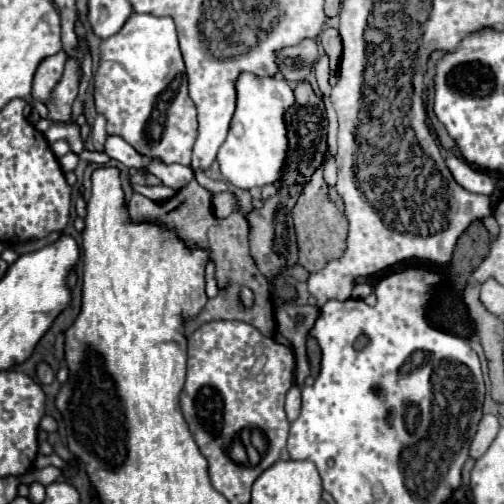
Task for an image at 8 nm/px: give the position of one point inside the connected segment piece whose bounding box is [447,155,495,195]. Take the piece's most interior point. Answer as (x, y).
(471, 179)

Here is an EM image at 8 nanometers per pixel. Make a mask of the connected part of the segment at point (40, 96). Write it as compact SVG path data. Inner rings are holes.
M59 51L55 57L45 57L39 63L39 69L35 71L35 77L33 77L33 93L31 93L33 99L37 99L37 101L49 99L53 87L57 85L57 81L63 75L65 61L67 61L67 53Z

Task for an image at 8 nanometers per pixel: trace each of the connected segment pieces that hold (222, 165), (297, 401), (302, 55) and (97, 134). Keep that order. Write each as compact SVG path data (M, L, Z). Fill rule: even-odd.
M241 73L235 81L237 107L229 127L229 135L219 149L217 163L225 181L237 189L263 187L275 183L281 175L287 153L287 135L283 115L289 105L295 103L291 87L285 79L259 77L253 73Z
M293 385L285 395L285 413L289 421L295 421L301 411L301 387Z
M305 39L299 45L287 47L287 49L279 49L279 53L275 53L279 71L283 73L283 77L287 81L305 81L313 69L313 65L319 59L319 49L317 49L317 41L313 39Z
M99 115L95 117L95 123L93 123L93 133L91 133L91 143L93 143L93 151L103 151L103 141L105 141L105 119Z

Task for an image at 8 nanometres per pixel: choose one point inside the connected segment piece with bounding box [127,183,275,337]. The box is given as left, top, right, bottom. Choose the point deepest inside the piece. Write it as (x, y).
(189, 214)

